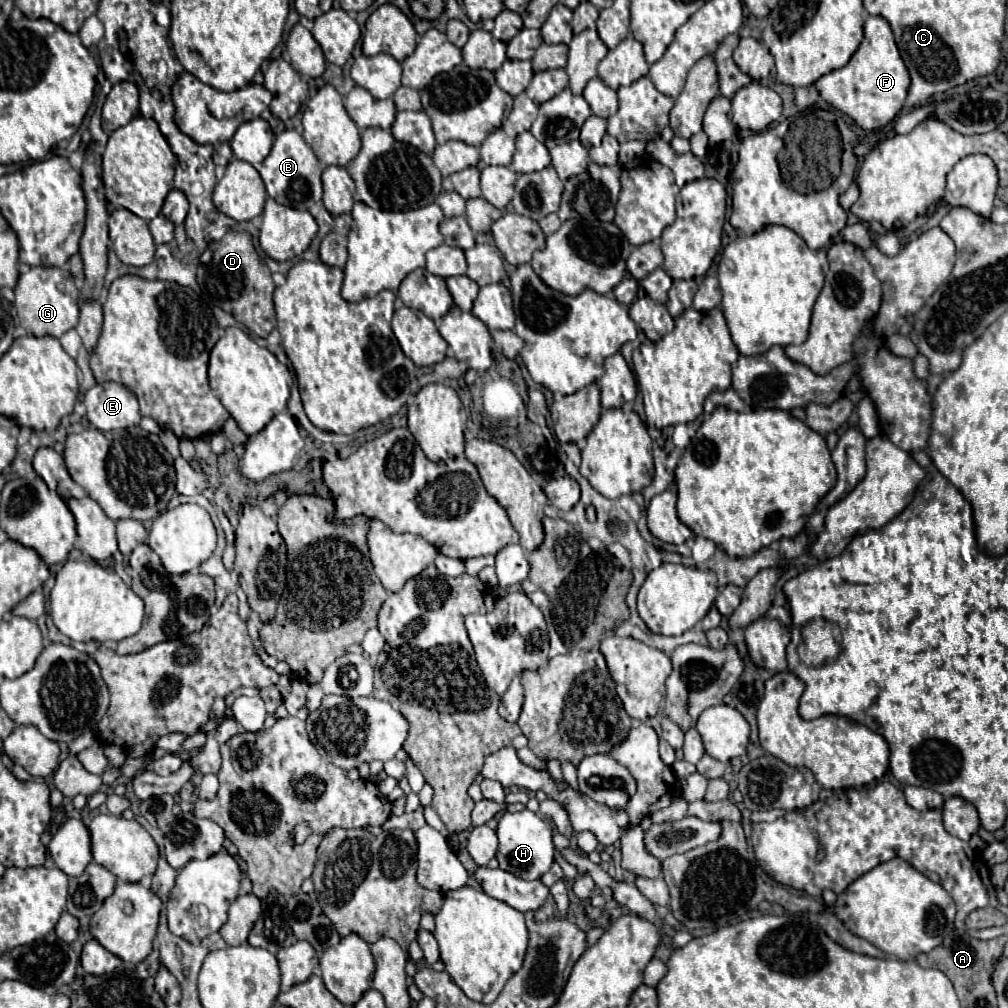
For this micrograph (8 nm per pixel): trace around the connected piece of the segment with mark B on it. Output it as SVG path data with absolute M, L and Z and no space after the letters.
M286 129L276 137L270 155L260 163L258 173L264 179L268 195L280 205L292 209L310 209L322 199L322 165L296 129Z

